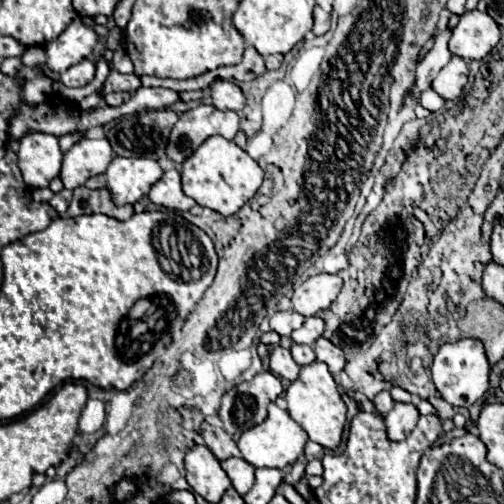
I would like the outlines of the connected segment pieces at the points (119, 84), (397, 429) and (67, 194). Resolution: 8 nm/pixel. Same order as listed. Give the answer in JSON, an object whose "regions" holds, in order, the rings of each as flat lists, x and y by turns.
{"regions":[[[112,70,106,78,106,82,102,84,100,94,106,96,110,92,130,92,130,90,138,90,140,88,140,78,136,74,120,74,116,70]],[[396,402,392,412,388,412,384,416,388,438,392,438,392,442,402,442,414,430,414,426,418,422,418,416,420,414,418,414,414,404]],[[64,188,64,190,60,190,58,194,54,194,54,196,52,196,50,206,52,206,52,208,56,208,60,214,64,214,64,212,66,212,66,208,68,208,70,198,72,198,72,192]]]}

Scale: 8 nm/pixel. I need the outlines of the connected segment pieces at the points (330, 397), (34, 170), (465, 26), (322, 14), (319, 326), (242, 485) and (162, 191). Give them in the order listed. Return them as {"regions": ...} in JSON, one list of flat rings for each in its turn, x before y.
{"regions":[[[312,362,300,368,300,378,292,382,290,388,286,390,286,402,288,402,288,414,302,426,302,430,308,434,310,440,330,450,336,450,340,446,348,408,324,362]],[[30,132,20,138,18,166,24,182,32,188,46,188,60,174,62,156,58,138,52,134]],[[470,10,452,30,450,52,464,60,482,60,500,40,498,24,484,12]],[[316,6,314,8,314,28,312,28,312,32,316,36,320,36,320,34,326,34,328,30,330,30,330,14,326,10,322,10,320,6]],[[312,316,312,318,306,318,302,328,294,330,290,334,290,338,296,344,308,344,308,346,312,346,316,342,316,338,322,336,322,330,324,330,324,322,320,318,316,318,316,316]],[[228,458,222,462,222,468,240,496,244,496,254,486,254,466,244,458]],[[178,170,164,172,164,176,148,192,148,198,154,204,164,206,168,210,190,210,196,204,194,198,190,198,190,196,184,194]]]}

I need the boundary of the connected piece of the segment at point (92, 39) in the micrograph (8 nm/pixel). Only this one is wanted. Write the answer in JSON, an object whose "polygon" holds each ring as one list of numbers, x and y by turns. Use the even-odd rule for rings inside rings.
{"polygon":[[78,18,52,42,44,46,46,50,46,66,52,72,64,72,68,66,88,58,96,44,96,34,92,28,86,28]]}

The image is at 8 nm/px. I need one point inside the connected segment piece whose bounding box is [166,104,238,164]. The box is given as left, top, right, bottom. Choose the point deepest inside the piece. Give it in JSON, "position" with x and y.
{"position":[193,127]}

